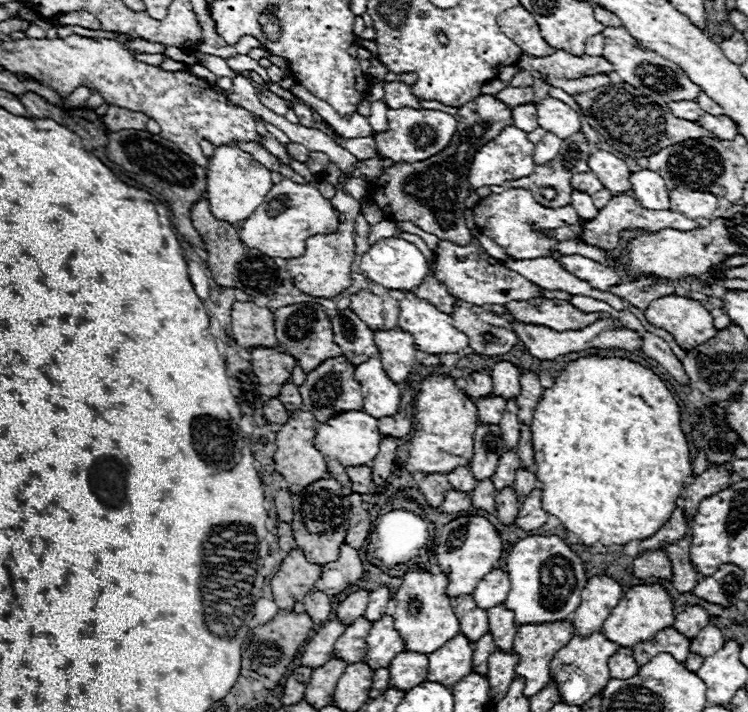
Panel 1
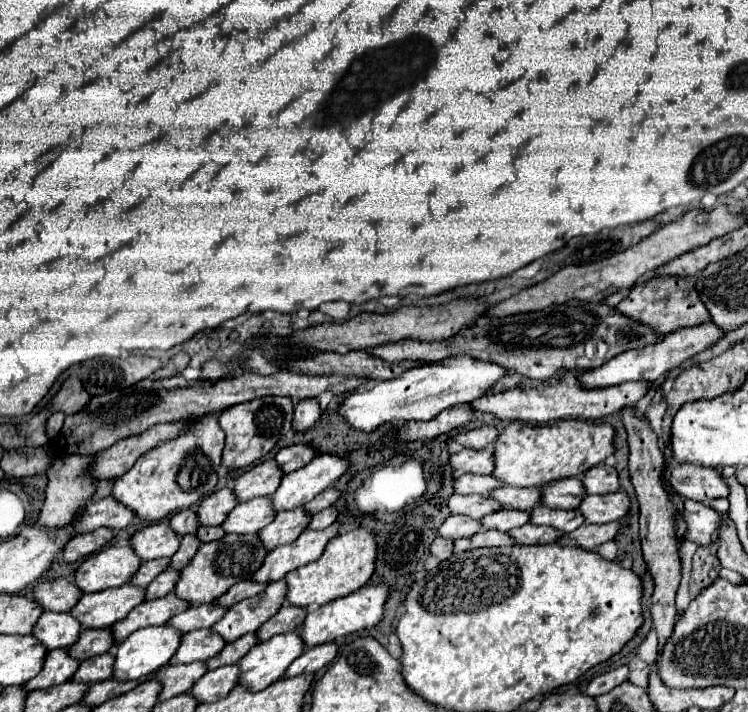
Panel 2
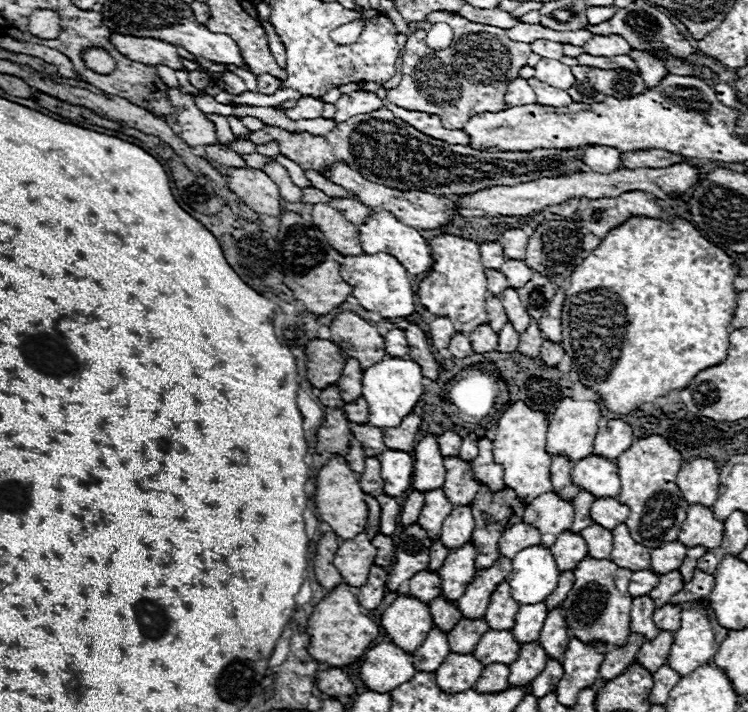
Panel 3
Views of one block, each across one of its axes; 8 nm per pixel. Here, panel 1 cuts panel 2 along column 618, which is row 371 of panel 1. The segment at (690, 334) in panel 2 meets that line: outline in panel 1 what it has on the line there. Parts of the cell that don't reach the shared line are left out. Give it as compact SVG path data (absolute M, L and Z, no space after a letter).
M370 358L354 368L354 378L362 384L364 412L382 418L394 416L400 406L400 386L394 384L382 370L380 358Z

